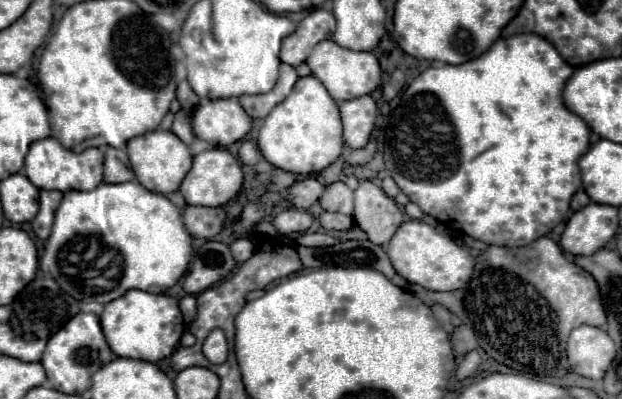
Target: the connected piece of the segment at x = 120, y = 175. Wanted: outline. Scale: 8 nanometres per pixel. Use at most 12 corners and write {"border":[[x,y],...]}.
{"border":[[106,147],[104,181],[134,181],[124,149]]}

